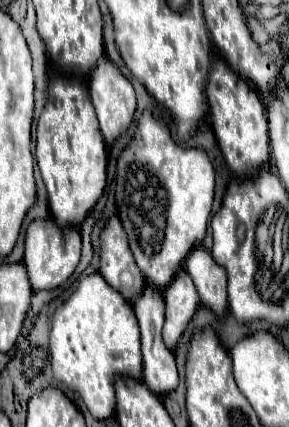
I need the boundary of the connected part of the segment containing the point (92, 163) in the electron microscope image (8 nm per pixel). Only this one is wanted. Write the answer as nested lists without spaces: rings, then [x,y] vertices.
[[[64,75],[50,79],[46,105],[36,129],[36,159],[48,189],[52,217],[60,227],[78,225],[100,199],[106,185],[106,143],[82,81]]]

